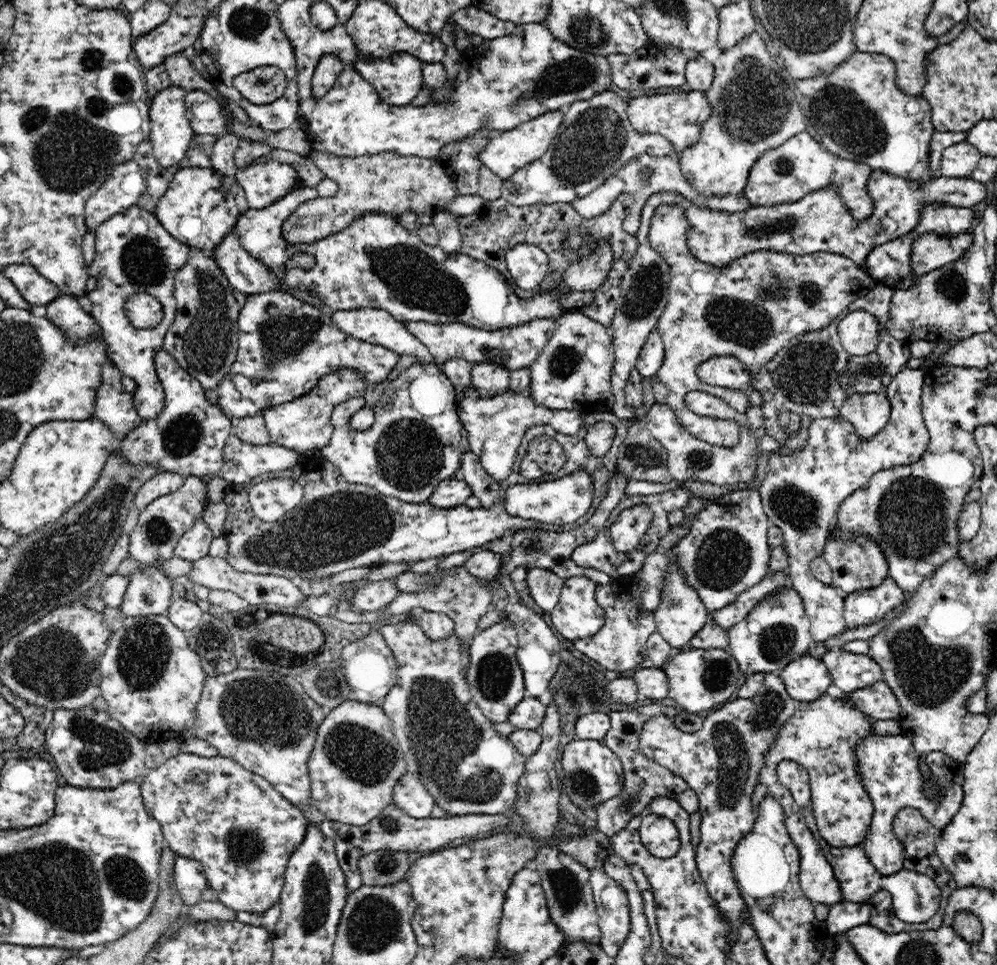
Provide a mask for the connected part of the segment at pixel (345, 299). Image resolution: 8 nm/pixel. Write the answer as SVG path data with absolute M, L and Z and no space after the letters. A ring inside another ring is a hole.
M327 177L322 179L316 188L305 186L290 192L284 198L274 202L266 208L248 209L241 213L236 224L235 234L244 250L266 265L270 271L274 271L278 285L288 285L289 288L303 290L303 292L315 292L321 300L321 309L326 312L338 310L376 308L388 311L396 320L402 323L424 321L432 324L464 323L471 327L481 328L487 331L495 331L509 326L526 324L534 319L554 318L563 315L560 298L576 292L592 292L610 284L613 258L611 244L603 239L590 252L590 256L580 258L578 262L572 262L564 272L564 276L558 282L554 293L543 293L530 299L518 299L516 291L510 290L508 281L504 275L489 264L481 260L474 260L466 254L445 254L440 245L428 246L416 234L405 230L392 216L381 212L366 212L355 218L341 232L328 236L323 240L317 240L312 244L287 244L282 237L282 224L285 222L288 211L304 204L308 200L316 198L329 198L338 190L338 184ZM294 254L312 254L316 263L310 269L300 267L285 270L285 262Z

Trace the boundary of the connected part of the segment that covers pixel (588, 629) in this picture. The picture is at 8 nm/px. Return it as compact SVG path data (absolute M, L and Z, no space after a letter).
M575 576L565 579L558 604L550 613L552 626L567 640L582 640L594 636L604 624L605 610L595 597L594 581Z

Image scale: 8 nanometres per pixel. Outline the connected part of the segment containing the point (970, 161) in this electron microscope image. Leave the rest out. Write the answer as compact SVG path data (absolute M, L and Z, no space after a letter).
M966 141L953 144L942 153L941 177L969 178L981 158L981 152L972 144Z

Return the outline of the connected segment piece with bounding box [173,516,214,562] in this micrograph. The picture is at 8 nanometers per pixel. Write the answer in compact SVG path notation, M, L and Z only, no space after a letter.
M202 516L192 525L173 548L173 556L194 562L208 555L208 548L214 536L208 526L202 521Z

